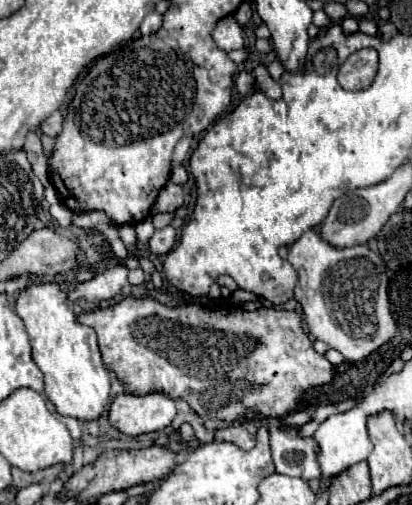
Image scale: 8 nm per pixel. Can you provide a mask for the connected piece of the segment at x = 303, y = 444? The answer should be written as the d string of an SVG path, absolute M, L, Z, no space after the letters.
M249 408L243 418L237 420L239 424L253 424L257 428L265 426L269 432L269 442L271 442L271 452L273 452L273 462L279 474L285 476L299 476L303 480L319 480L321 478L321 466L317 464L317 442L313 436L301 436L299 430L301 426L287 426L283 424L283 418L265 418L261 416L255 408Z

